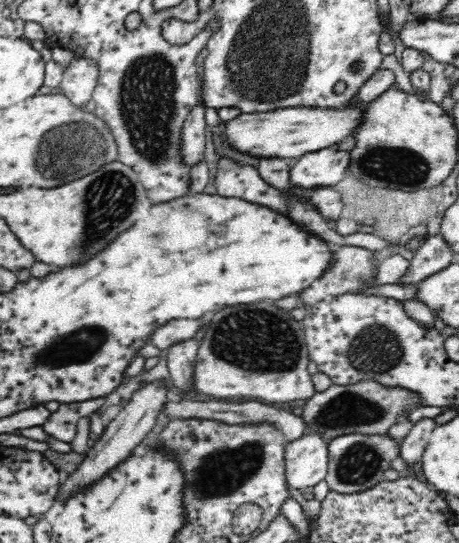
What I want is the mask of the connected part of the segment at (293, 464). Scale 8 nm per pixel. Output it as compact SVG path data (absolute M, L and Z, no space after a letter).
M304 434L284 445L284 478L288 492L314 487L326 475L327 441L318 434Z

